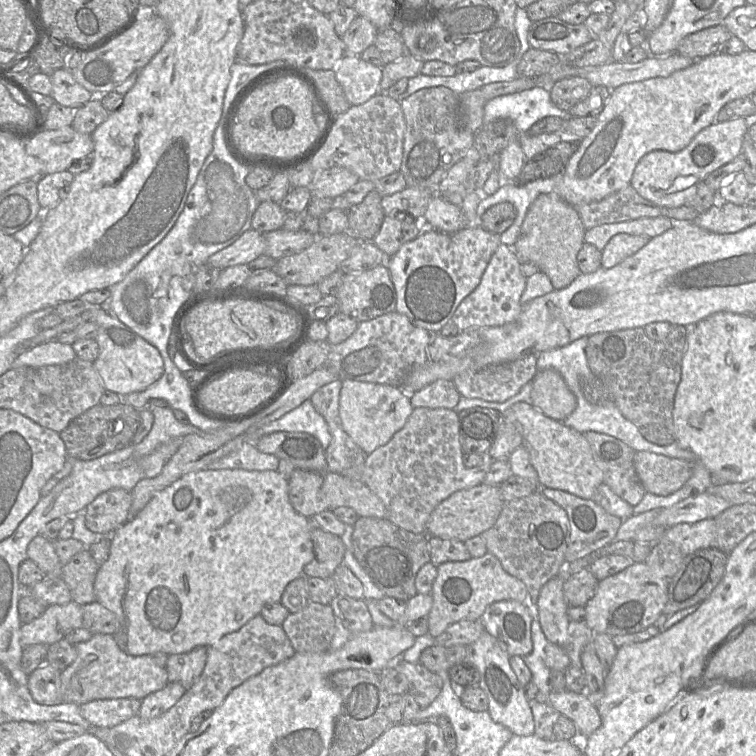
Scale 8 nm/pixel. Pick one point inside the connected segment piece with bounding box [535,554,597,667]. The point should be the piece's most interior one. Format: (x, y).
(551, 608)

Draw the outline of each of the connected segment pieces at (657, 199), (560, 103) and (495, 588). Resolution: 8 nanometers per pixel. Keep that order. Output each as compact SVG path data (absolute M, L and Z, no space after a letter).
M740 117L726 122L714 122L701 130L679 152L655 150L647 153L637 163L630 185L641 197L657 206L674 208L686 205L696 194L699 182L742 152L750 121Z
M582 77L564 78L552 86L550 97L558 108L569 111L587 97L592 87L592 84Z
M487 552L479 558L465 561L445 562L436 567L437 576L432 585L432 607L427 616L428 634L434 639L450 625L463 621L478 621L485 609L494 602L514 600L528 602L525 584L508 574L500 561Z

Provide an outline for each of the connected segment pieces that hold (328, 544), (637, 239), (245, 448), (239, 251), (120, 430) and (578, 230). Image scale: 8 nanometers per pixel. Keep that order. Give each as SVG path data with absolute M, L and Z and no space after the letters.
M313 527L311 540L314 558L303 568L304 577L331 578L335 570L343 564L345 547L340 537Z
M619 233L614 235L601 251L601 267L611 268L621 263L645 246L650 237L645 235L629 235Z
M244 442L229 455L209 464L209 469L244 469L248 471L277 470L279 458L260 452L255 443Z
M252 228L244 232L235 242L209 257L207 263L225 269L239 264L249 264L266 249L264 235Z
M122 401L115 405L99 403L70 421L59 434L68 456L93 460L130 445L140 423L139 409L129 404Z
M556 192L541 194L528 208L513 250L522 262L531 262L544 272L554 290L560 290L581 274L577 254L584 243L584 233L583 223L572 205Z

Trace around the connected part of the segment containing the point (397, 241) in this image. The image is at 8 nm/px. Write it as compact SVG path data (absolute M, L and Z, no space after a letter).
M386 215L372 242L388 258L393 256L404 243L420 235L425 228L421 220L414 219L412 223L404 223L396 215Z

